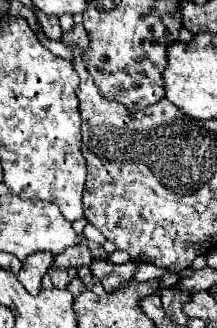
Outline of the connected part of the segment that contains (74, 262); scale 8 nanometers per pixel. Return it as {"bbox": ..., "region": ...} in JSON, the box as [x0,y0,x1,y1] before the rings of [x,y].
{"bbox":[54,237,92,267],"region":[[[82,237],[82,243],[74,245],[74,247],[68,247],[62,255],[56,257],[54,265],[56,267],[84,267],[84,265],[90,265],[92,263],[92,255],[86,247],[86,237]]]}

